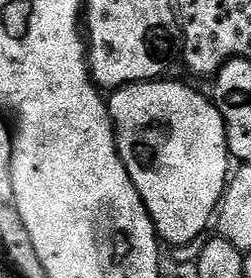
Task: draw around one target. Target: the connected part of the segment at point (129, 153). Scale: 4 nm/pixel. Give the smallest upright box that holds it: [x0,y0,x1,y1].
[109,79,233,247]

